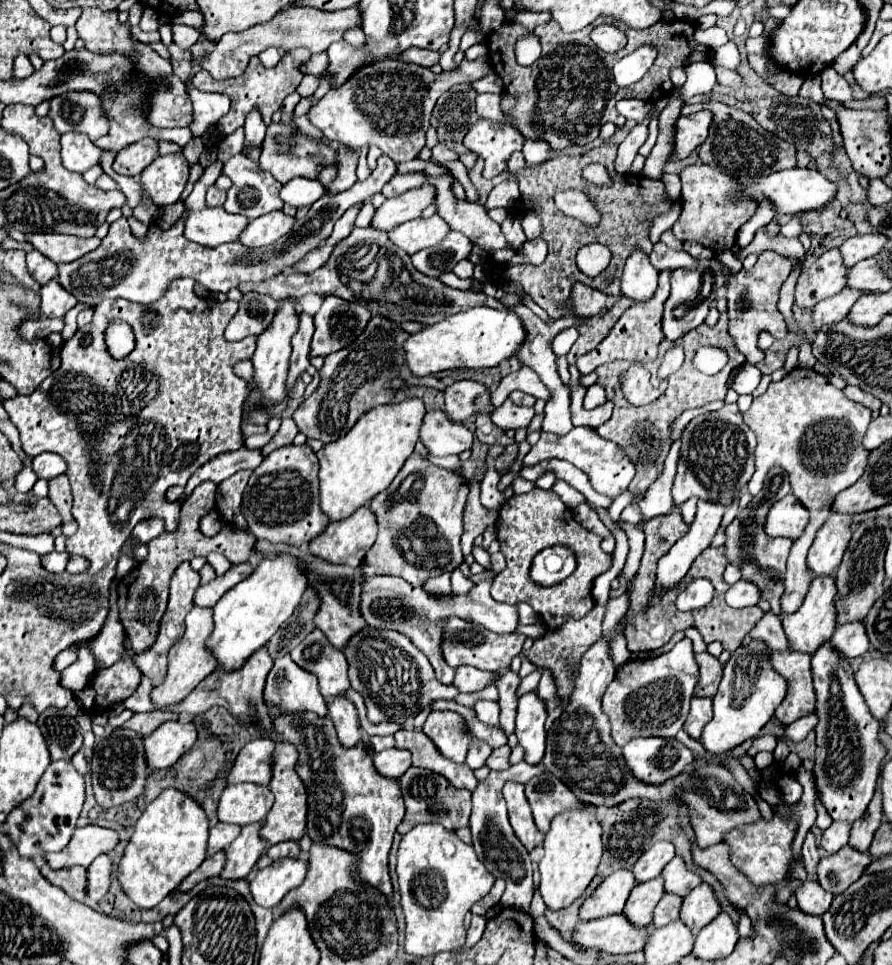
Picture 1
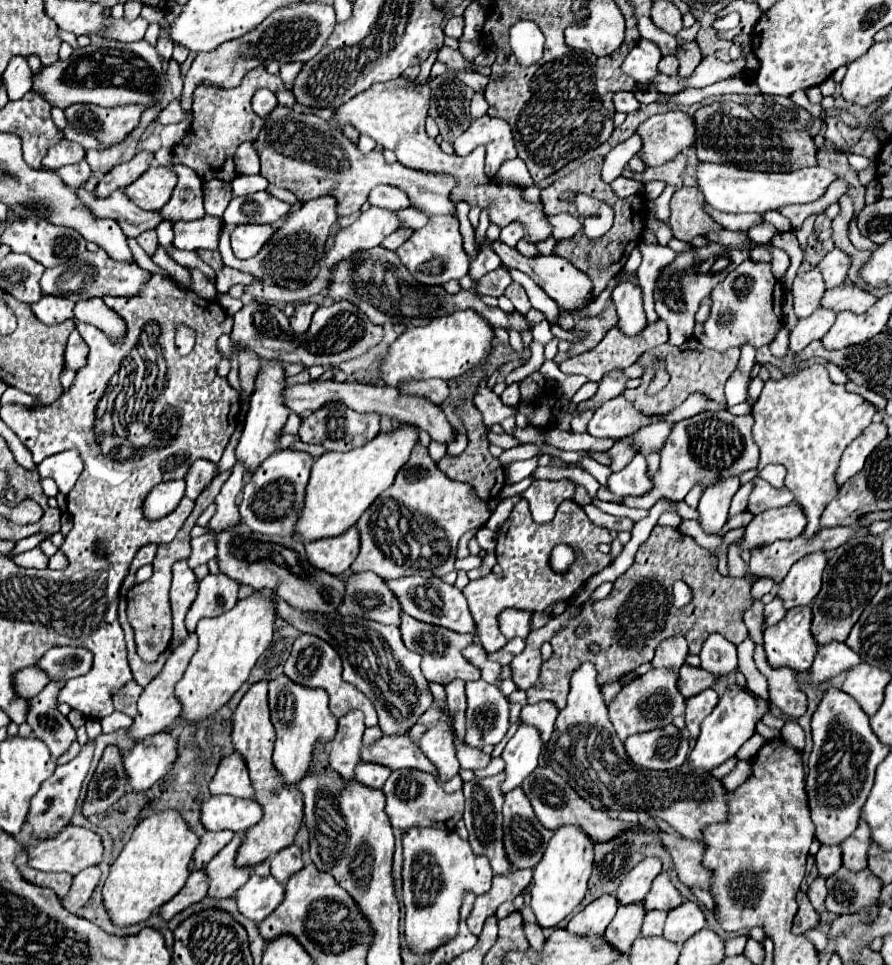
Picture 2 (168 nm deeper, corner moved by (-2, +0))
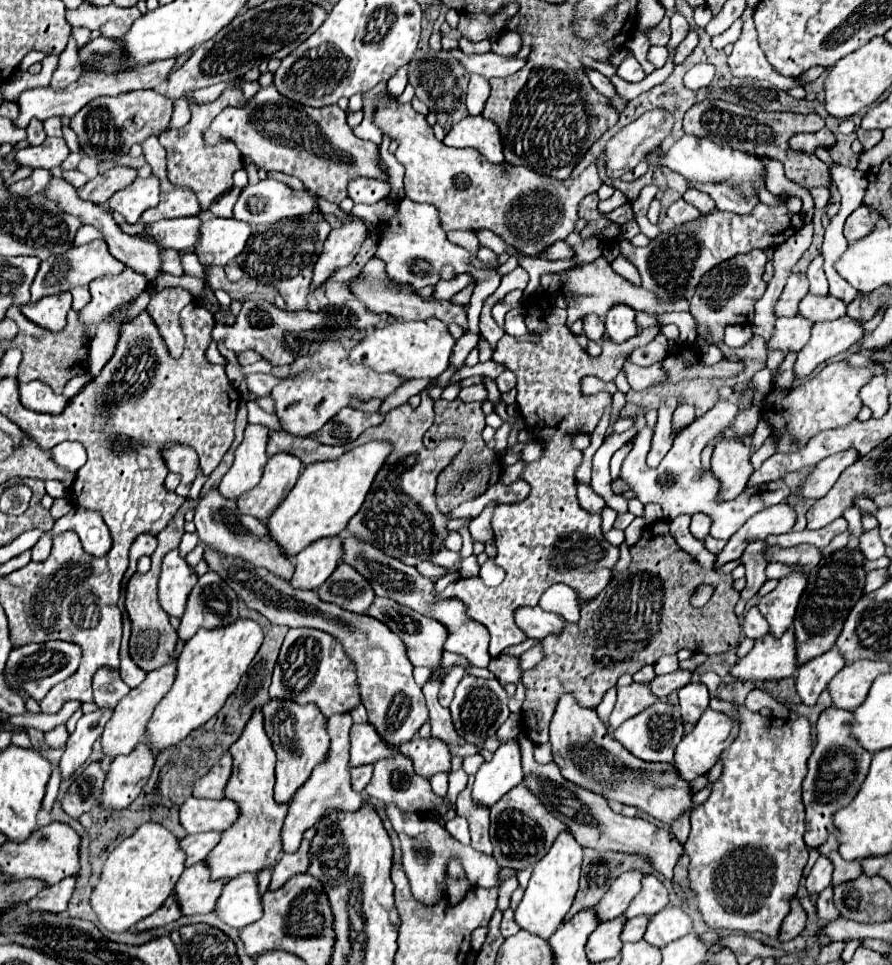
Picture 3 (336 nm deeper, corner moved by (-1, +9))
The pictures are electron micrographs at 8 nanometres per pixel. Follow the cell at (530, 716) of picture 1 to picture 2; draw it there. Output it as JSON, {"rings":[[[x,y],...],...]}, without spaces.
{"rings":[[[520,724],[518,732],[508,740],[502,760],[504,760],[504,782],[500,784],[502,794],[518,788],[522,780],[538,766],[538,756],[542,750],[542,740],[536,728]]]}

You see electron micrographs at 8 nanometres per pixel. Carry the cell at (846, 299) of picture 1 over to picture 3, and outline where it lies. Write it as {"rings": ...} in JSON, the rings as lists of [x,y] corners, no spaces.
{"rings":[[[801,315],[781,317],[775,321],[775,333],[769,341],[769,347],[781,351],[801,351],[803,345],[809,341],[809,331],[813,323],[809,319],[801,319]]]}

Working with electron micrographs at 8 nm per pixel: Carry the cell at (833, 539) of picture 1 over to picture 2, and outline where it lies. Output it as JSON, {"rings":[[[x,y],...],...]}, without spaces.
{"rings":[[[814,552],[802,560],[798,560],[786,578],[776,586],[776,596],[784,602],[786,610],[802,608],[812,602],[822,586],[822,572],[826,566],[826,554]]]}

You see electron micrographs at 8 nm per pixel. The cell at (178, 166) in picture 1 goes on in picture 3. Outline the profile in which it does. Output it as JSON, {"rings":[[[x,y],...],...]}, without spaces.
{"rings":[[[137,177],[129,187],[117,191],[109,199],[109,207],[113,211],[119,211],[127,223],[137,223],[141,213],[149,207],[155,207],[159,203],[159,177]]]}

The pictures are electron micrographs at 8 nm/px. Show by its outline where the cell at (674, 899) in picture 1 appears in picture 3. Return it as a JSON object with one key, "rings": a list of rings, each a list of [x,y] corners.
{"rings":[[[645,915],[627,919],[625,929],[621,933],[621,941],[639,941],[639,939],[643,939],[645,929],[647,929],[647,923],[649,923],[649,919]]]}

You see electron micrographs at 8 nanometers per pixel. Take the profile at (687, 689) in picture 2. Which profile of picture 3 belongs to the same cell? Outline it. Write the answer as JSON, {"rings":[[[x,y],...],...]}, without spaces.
{"rings":[[[677,669],[673,673],[667,673],[667,675],[659,675],[651,681],[653,685],[653,693],[657,697],[667,697],[669,693],[673,691],[679,691],[681,687],[685,687],[687,683],[691,683],[691,673],[685,671],[685,669]]]}

